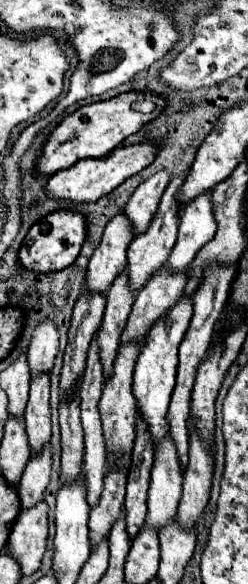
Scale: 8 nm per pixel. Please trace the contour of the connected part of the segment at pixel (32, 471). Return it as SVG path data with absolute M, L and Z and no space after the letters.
M44 444L38 454L34 454L20 478L20 500L22 508L34 506L44 496L44 490L50 482L50 468L52 468L52 446Z

